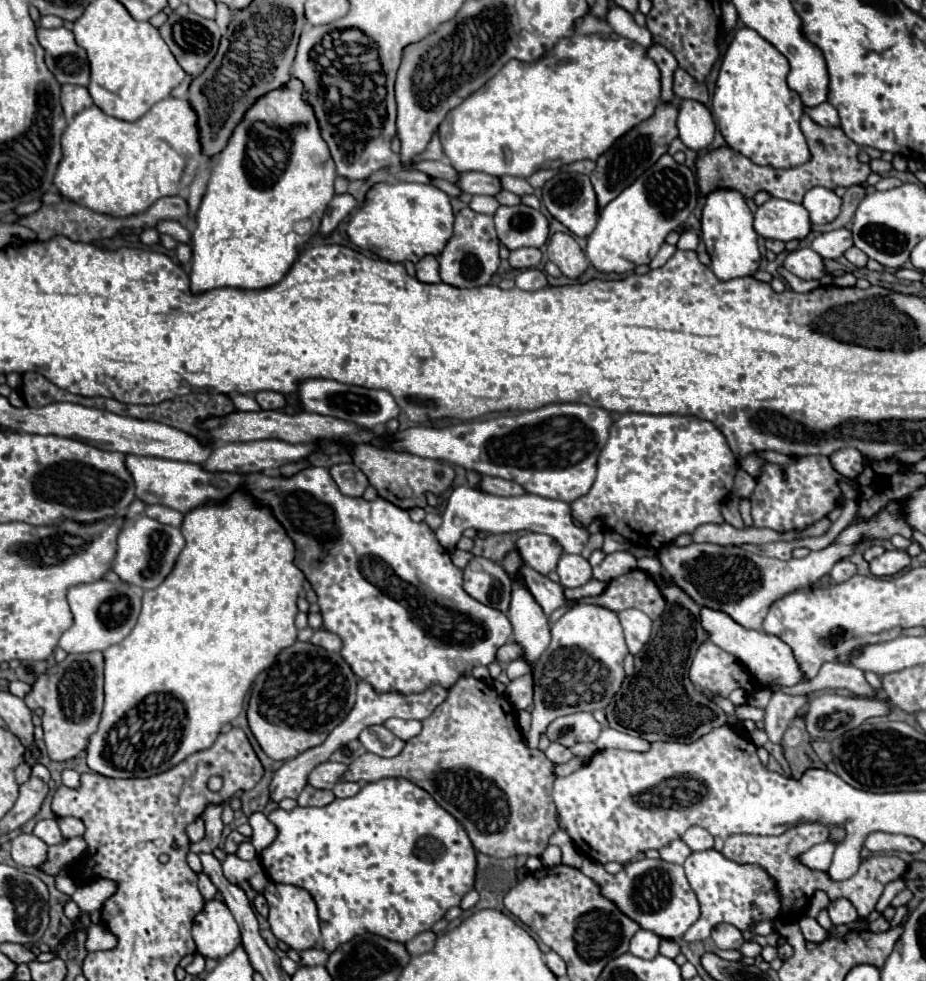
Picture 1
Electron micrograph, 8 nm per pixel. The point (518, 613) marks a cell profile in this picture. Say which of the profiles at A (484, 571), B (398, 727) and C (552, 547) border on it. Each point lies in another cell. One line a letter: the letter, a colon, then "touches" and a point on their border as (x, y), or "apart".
A: touches (511, 585)
B: apart
C: touches (520, 555)

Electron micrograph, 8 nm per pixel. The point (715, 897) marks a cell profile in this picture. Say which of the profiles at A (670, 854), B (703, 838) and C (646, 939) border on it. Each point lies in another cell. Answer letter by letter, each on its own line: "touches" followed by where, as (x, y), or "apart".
A: touches (686, 858)
B: touches (703, 850)
C: apart

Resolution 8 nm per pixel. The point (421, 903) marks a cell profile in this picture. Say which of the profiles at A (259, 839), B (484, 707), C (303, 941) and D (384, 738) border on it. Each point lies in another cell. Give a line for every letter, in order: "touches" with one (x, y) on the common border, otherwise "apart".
A: touches (274, 837)
B: touches (433, 799)
C: touches (310, 896)
D: apart

